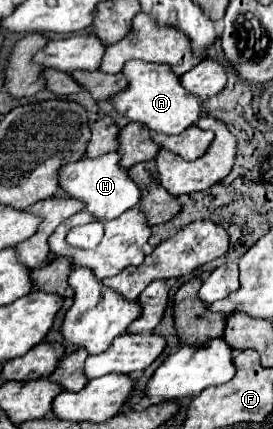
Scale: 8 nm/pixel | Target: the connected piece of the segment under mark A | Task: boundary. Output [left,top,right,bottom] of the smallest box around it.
[113,60,203,134]

